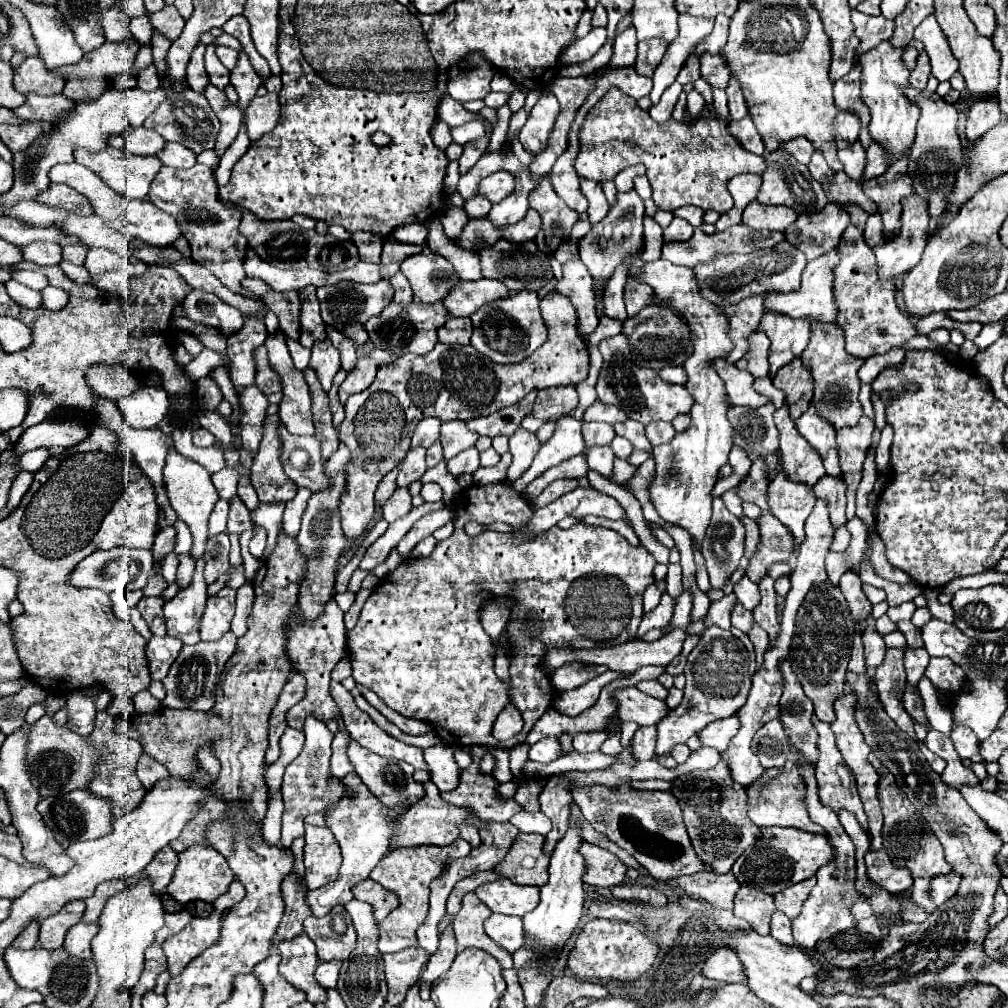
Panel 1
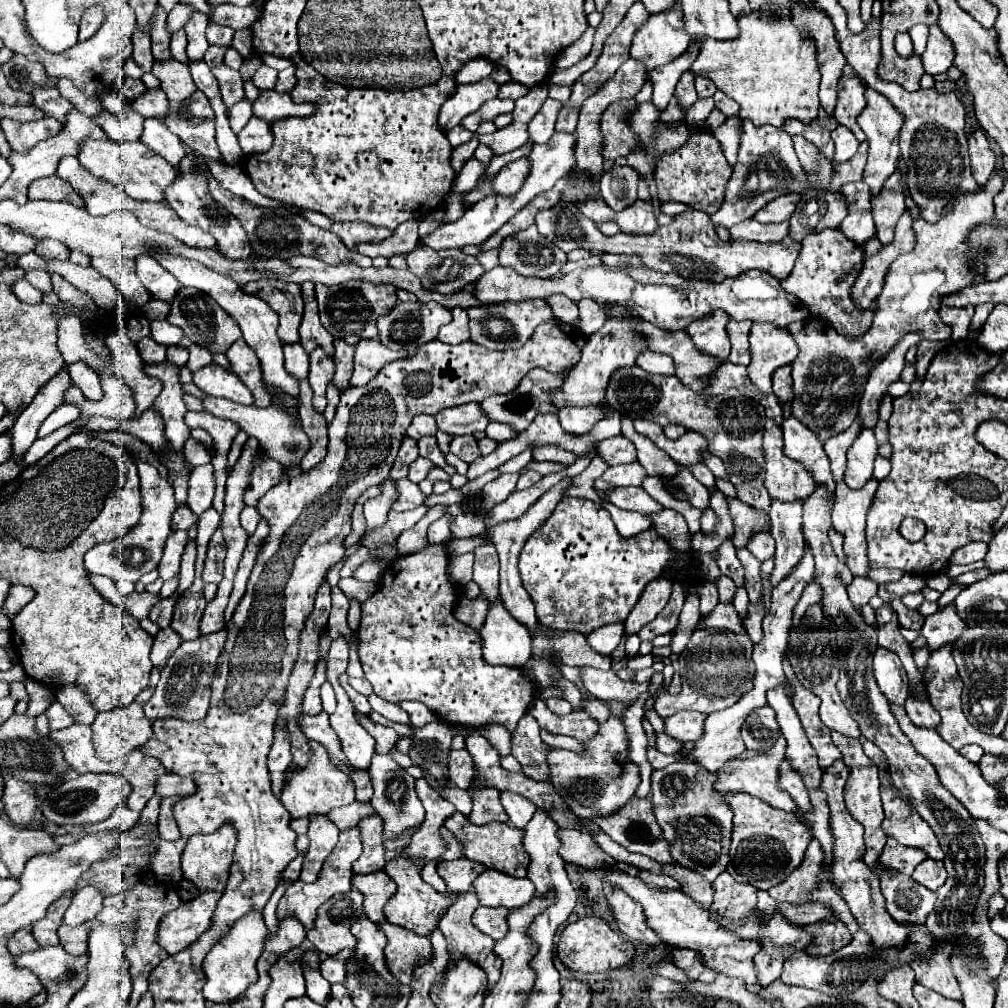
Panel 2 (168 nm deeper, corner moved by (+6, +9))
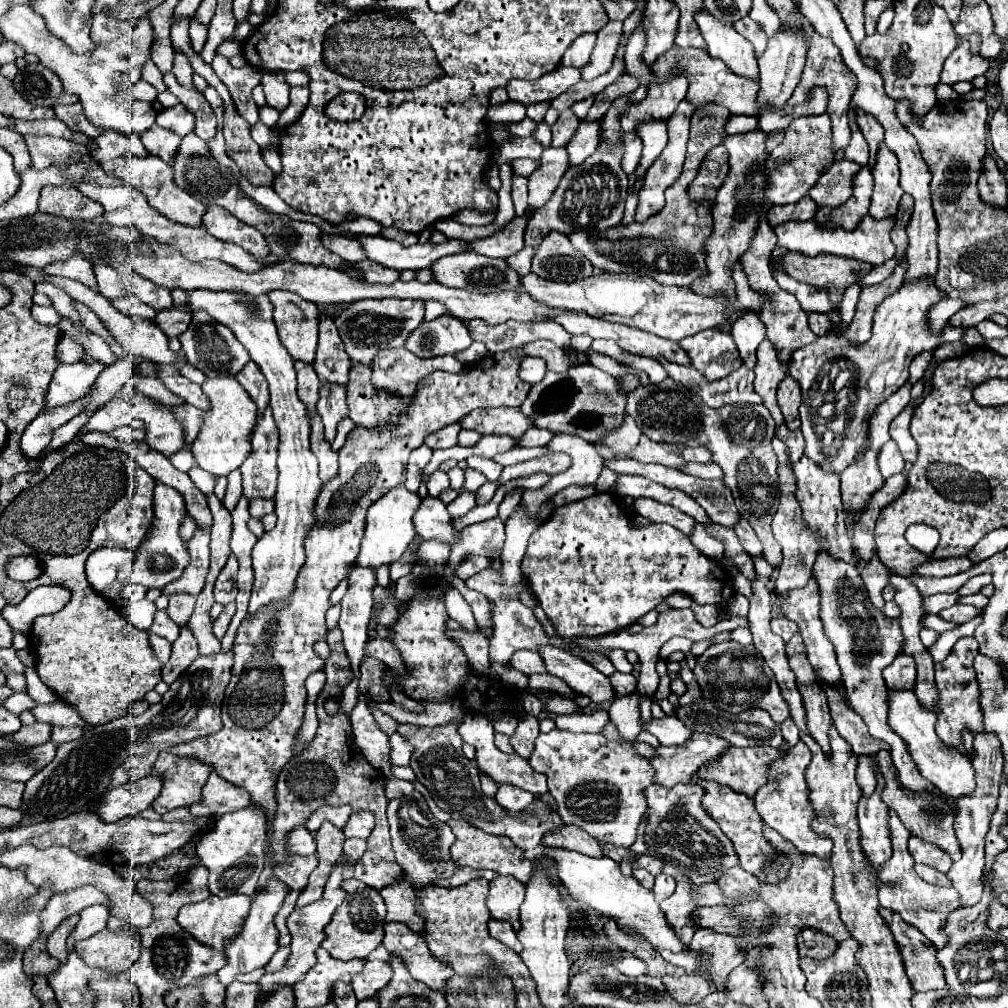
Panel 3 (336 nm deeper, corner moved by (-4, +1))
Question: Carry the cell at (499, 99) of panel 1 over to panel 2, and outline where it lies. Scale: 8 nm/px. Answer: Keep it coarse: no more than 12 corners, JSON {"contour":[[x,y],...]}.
{"contour":[[518,82],[500,86],[498,98],[518,100],[528,94],[528,86]]}

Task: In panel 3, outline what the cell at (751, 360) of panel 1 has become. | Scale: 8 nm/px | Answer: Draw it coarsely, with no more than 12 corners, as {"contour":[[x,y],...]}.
{"contour":[[752,314],[732,324],[730,334],[744,366],[756,366],[756,348],[766,338]]}

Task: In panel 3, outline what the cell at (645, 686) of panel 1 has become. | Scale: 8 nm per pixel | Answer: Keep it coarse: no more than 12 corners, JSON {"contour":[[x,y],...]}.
{"contour":[[614,672],[610,682],[618,696],[632,694],[636,678]]}

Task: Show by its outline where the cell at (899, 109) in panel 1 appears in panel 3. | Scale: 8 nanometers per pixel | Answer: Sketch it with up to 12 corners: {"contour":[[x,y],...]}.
{"contour":[[878,152],[870,216],[894,218],[900,196],[896,154]]}

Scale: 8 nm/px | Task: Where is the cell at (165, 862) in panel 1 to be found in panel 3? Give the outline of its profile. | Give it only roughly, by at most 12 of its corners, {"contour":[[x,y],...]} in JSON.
{"contour":[[94,886],[54,894],[44,908],[46,936],[64,918],[92,904],[108,904]]}

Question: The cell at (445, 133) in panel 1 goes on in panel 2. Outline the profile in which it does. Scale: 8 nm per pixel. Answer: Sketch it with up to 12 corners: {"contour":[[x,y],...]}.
{"contour":[[492,78],[460,84],[440,110],[448,132],[462,118],[498,96]]}

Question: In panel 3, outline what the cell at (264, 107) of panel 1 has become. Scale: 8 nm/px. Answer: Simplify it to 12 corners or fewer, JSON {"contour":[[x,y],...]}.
{"contour":[[342,92],[326,106],[332,120],[358,120],[366,102]]}

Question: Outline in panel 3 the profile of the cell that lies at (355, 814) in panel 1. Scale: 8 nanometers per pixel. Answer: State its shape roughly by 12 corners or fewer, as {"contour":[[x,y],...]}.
{"contour":[[340,860],[322,898],[294,908],[286,966],[260,978],[262,994],[278,984],[294,986],[316,964],[324,928],[346,894]]}

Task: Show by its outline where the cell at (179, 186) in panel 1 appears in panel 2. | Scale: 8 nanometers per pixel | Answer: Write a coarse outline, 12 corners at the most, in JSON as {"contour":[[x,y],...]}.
{"contour":[[194,154],[180,162],[166,204],[200,226],[232,260],[252,254],[246,230],[194,174]]}

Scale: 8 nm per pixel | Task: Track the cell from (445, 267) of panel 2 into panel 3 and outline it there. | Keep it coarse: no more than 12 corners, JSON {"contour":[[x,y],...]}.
{"contour":[[476,252],[438,258],[432,278],[448,288],[518,290],[518,274]]}

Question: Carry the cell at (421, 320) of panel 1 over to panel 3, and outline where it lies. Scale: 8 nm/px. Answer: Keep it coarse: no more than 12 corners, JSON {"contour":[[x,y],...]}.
{"contour":[[442,314],[406,338],[420,358],[458,354],[472,344],[458,318]]}

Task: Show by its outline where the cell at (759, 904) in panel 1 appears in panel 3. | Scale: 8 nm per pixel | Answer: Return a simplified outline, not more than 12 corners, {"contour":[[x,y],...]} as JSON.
{"contour":[[696,930],[690,946],[712,954],[706,978],[724,984],[750,952],[732,934]]}

